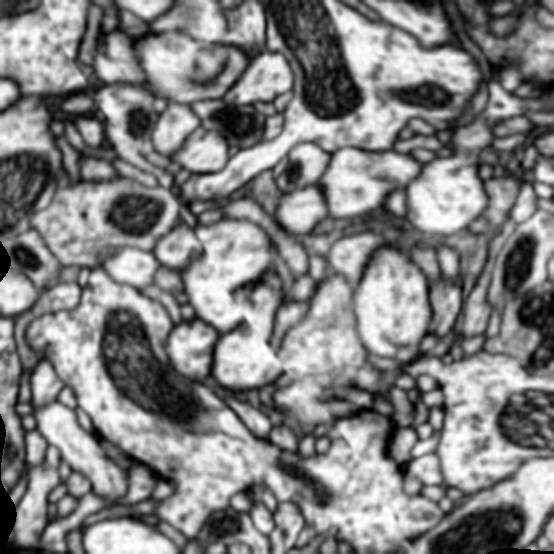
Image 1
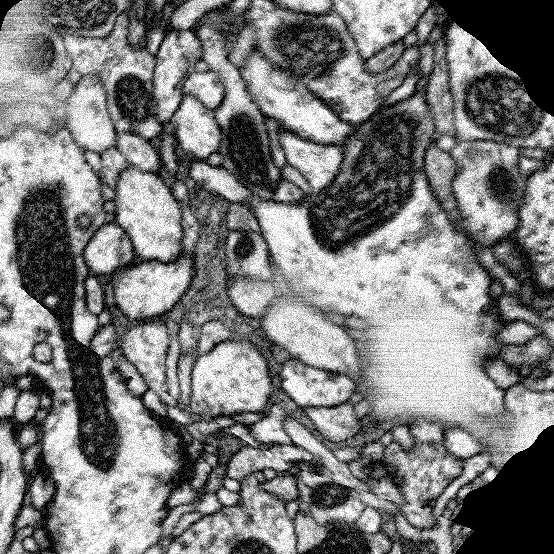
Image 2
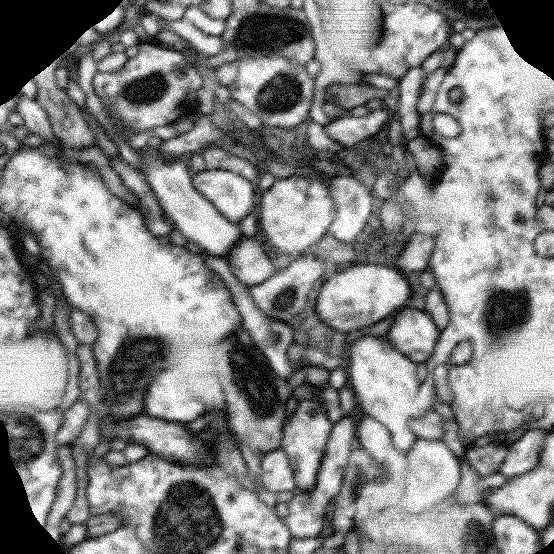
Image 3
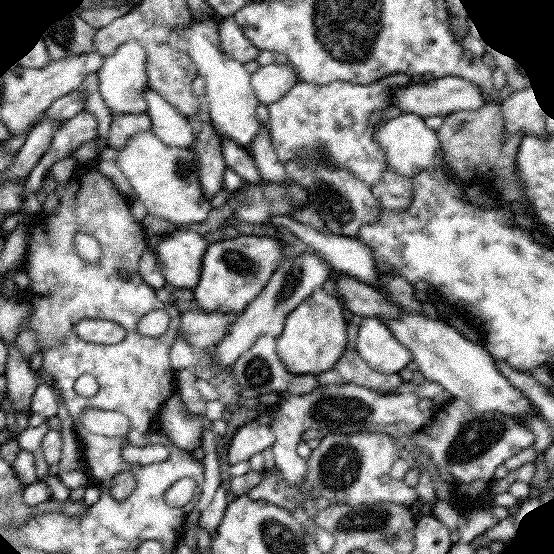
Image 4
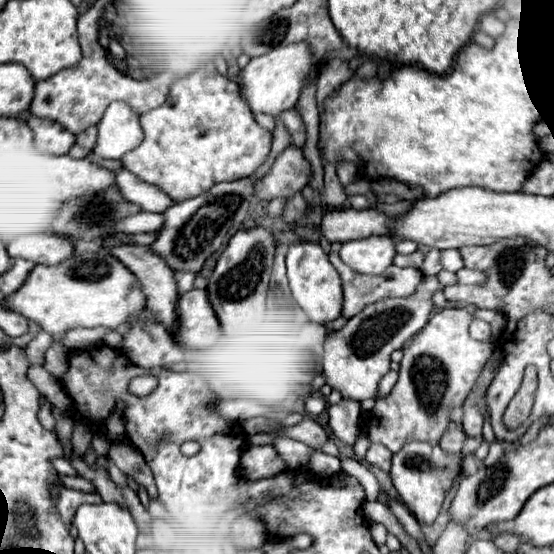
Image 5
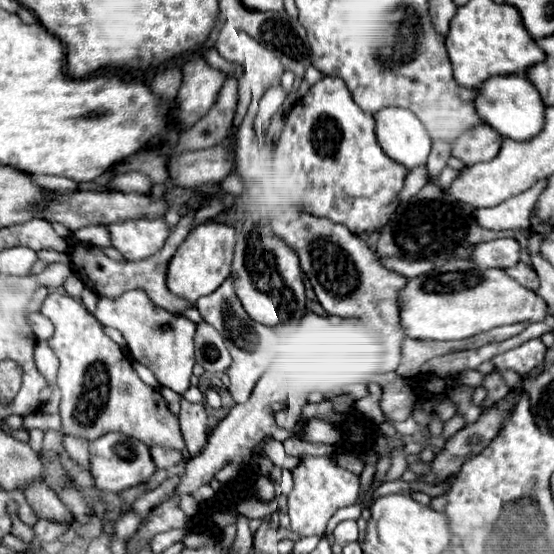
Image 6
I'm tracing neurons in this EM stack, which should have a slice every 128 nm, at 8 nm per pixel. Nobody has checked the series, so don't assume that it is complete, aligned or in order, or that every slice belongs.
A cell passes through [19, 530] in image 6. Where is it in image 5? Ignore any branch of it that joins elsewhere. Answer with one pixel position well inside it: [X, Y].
[507, 543]

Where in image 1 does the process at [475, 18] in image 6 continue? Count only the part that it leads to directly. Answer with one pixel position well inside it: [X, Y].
[48, 50]

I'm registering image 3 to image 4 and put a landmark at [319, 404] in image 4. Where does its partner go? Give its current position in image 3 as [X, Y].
[296, 150]

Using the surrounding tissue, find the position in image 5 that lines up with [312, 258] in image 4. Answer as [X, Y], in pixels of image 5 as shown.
[268, 237]

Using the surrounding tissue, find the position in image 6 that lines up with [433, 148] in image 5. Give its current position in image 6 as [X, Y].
[74, 131]

